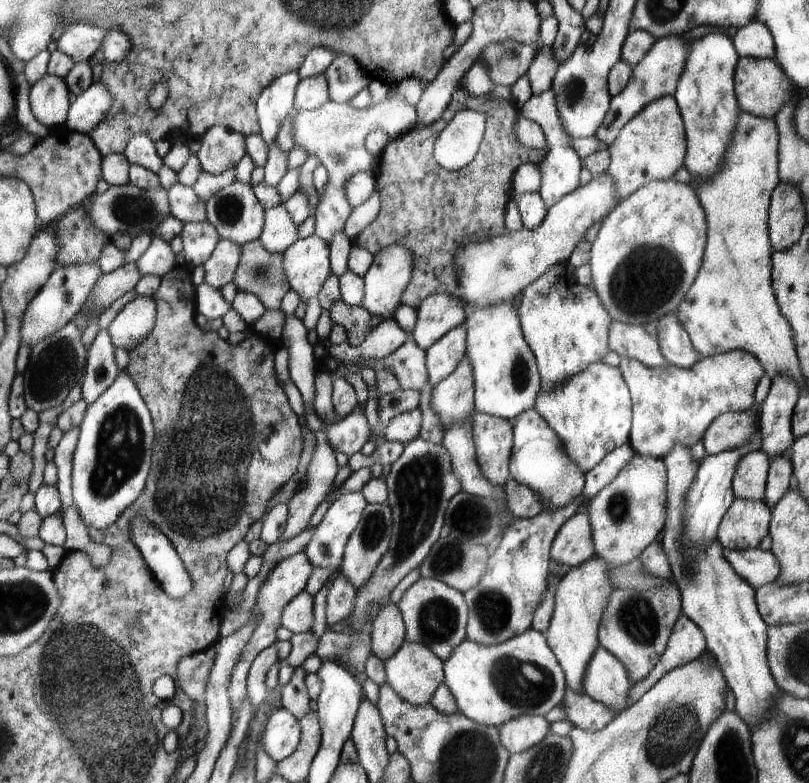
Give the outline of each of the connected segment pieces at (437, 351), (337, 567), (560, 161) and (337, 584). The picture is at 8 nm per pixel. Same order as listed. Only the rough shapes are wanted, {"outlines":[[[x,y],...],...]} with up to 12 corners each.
{"outlines":[[[464,325],[425,351],[430,387],[466,357]],[[361,491],[330,502],[304,554],[341,570],[346,544],[369,503]],[[552,88],[520,112],[547,143],[540,197],[550,209],[577,190],[583,160],[570,148]],[[339,572],[326,601],[328,626],[346,619],[356,602],[354,586]]]}

